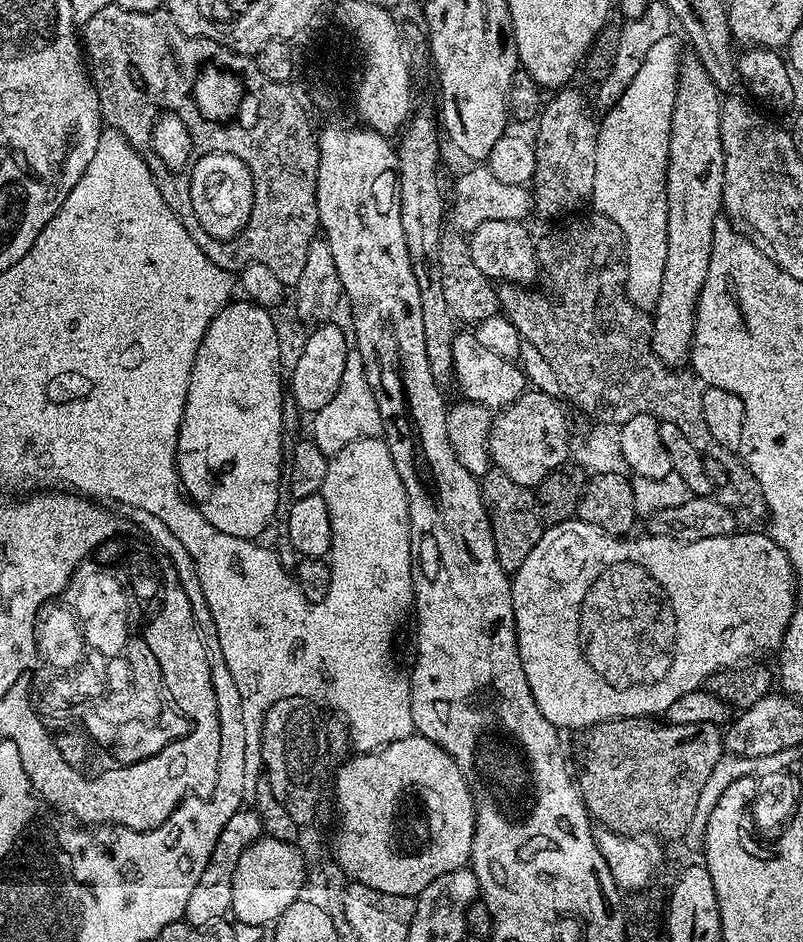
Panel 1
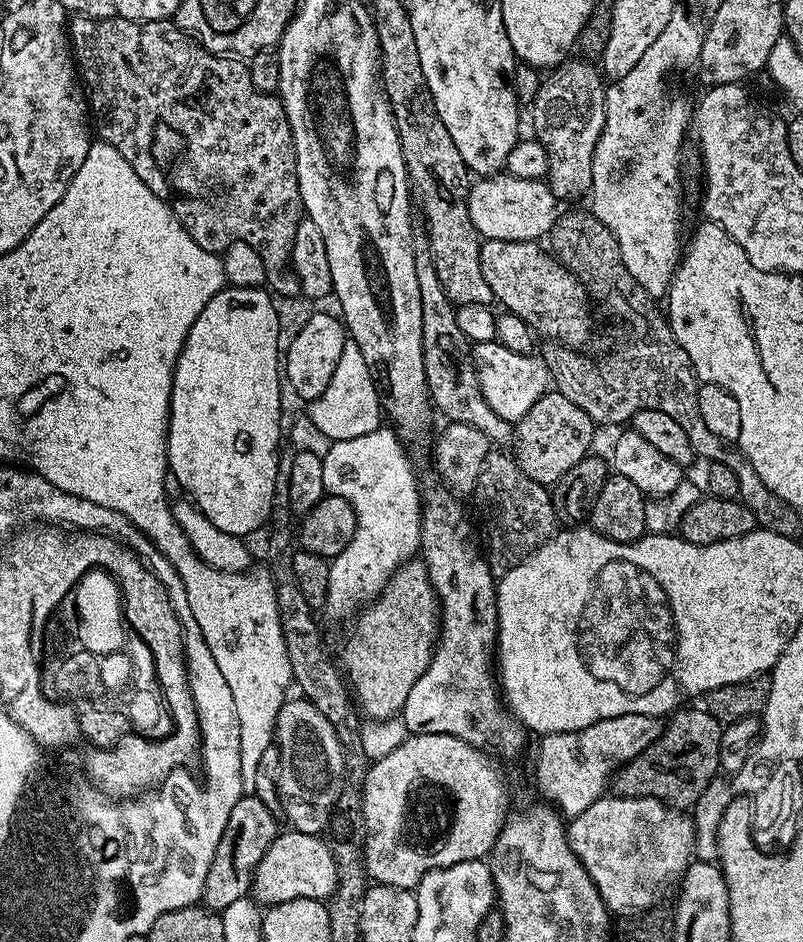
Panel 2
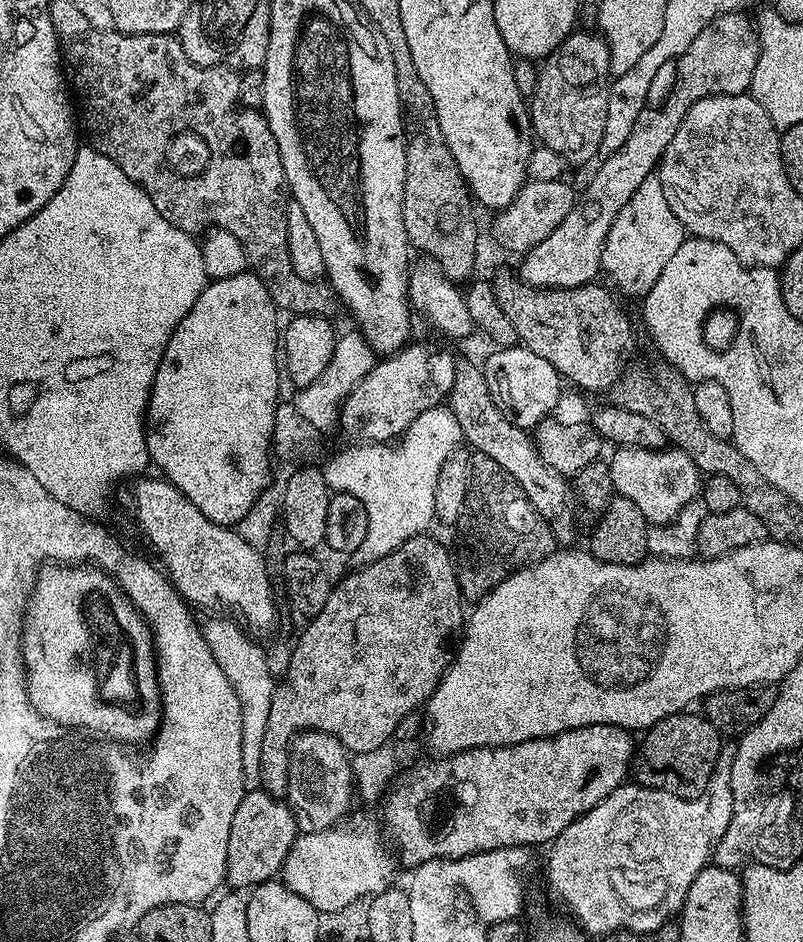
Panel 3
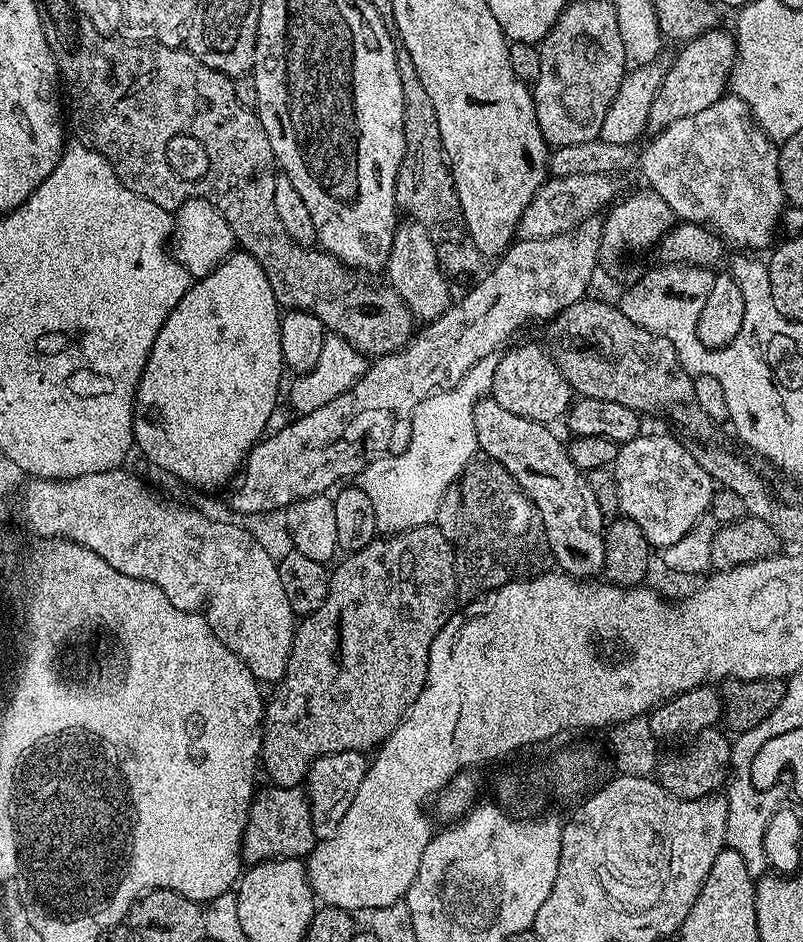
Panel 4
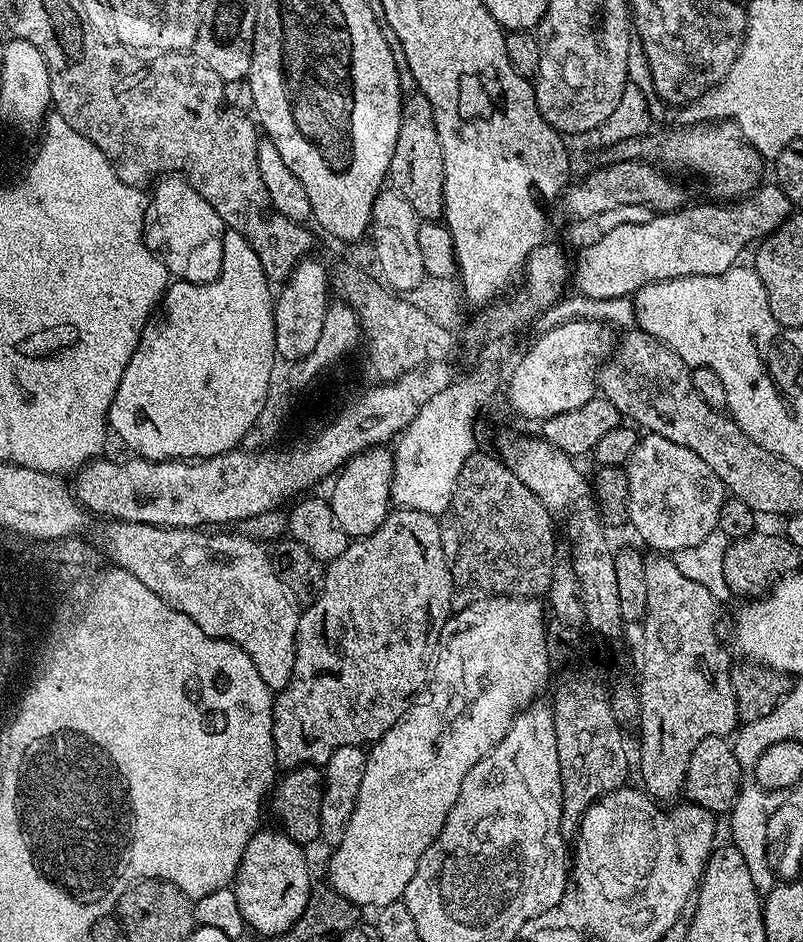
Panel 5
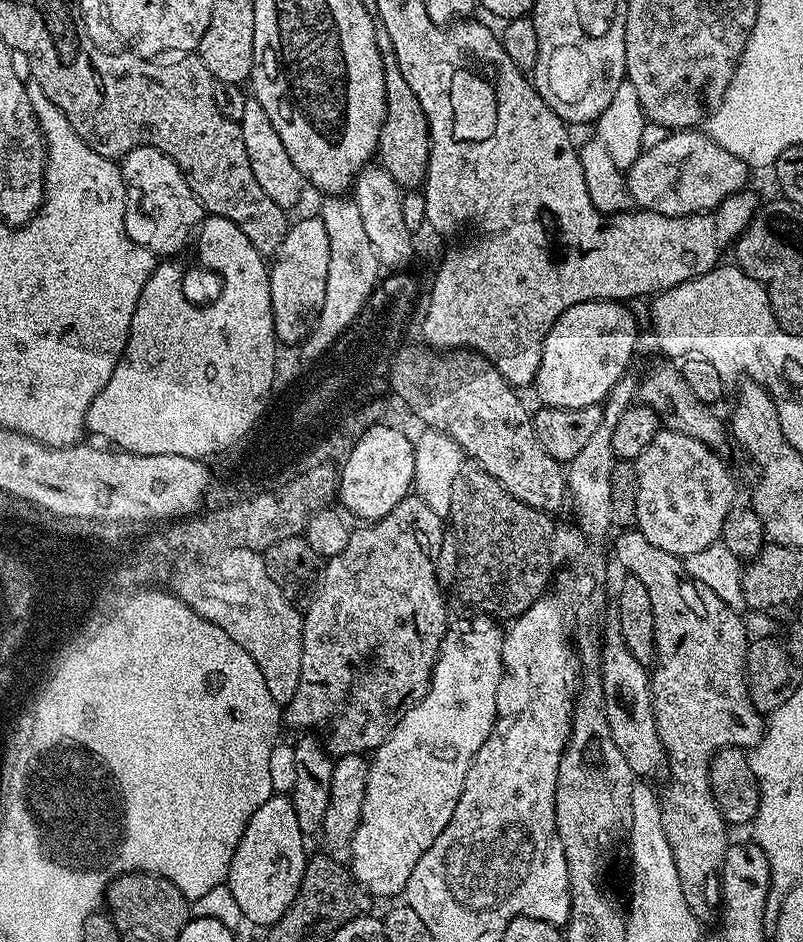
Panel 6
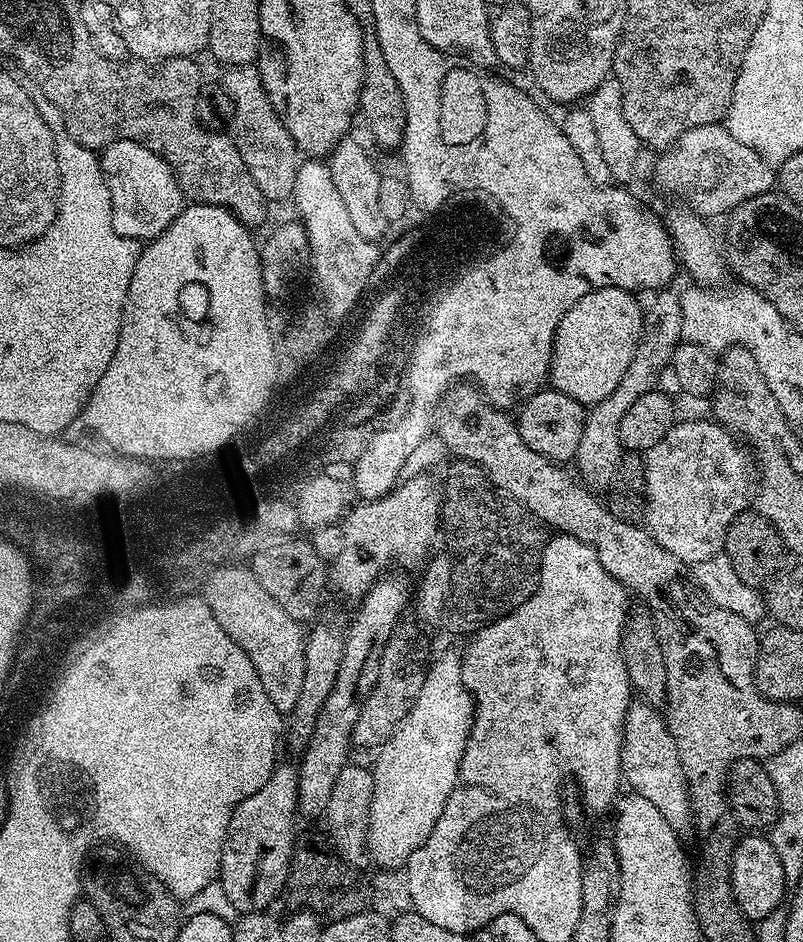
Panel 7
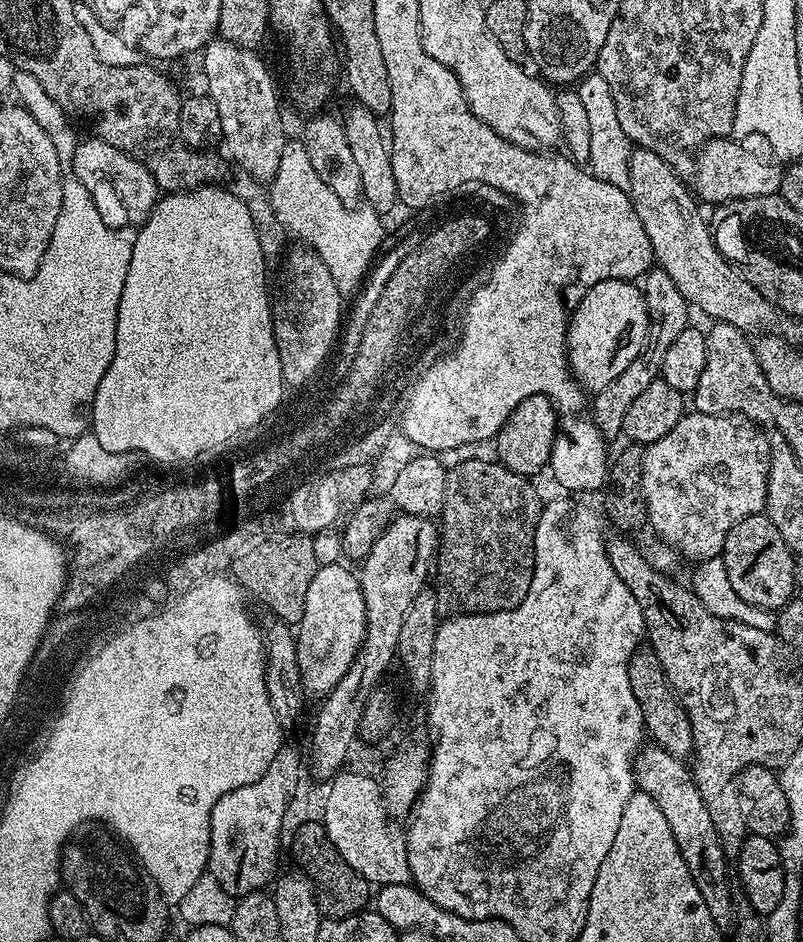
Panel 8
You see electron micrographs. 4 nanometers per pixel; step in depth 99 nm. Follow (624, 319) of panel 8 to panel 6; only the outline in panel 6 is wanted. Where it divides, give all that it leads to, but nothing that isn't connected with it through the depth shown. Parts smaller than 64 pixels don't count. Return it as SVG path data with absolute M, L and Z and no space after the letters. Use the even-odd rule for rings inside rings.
M583 300L570 306L550 326L542 346L542 362L534 381L536 396L545 408L585 408L603 405L610 390L626 375L636 352L636 318L627 303L619 300Z

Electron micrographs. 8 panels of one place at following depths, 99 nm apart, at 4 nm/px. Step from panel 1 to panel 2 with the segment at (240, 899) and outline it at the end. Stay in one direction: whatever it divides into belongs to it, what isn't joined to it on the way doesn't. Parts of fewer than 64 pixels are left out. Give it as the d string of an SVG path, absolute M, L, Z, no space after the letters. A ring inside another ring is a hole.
M287 831L276 835L266 854L262 854L262 862L252 871L251 895L264 906L290 902L294 898L327 901L336 888L335 858L327 842L319 835Z

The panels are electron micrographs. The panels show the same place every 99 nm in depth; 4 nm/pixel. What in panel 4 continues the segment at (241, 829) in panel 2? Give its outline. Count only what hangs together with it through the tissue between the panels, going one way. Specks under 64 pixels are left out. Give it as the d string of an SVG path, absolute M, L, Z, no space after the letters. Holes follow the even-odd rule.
M268 786L265 792L257 791L252 797L240 855L245 865L260 864L264 860L278 860L285 856L307 858L318 843L312 828L312 811L308 793L303 787L278 788Z

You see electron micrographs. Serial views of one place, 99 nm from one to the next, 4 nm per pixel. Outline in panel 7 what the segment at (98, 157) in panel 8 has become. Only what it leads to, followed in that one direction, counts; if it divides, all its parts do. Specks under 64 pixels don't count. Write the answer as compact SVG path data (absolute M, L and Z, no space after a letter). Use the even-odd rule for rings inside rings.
M119 140L106 146L99 153L100 169L104 172L104 185L108 187L108 200L112 203L112 225L119 236L131 240L147 242L160 236L178 218L178 214L186 207L184 191L178 186L172 168L154 150L142 147L138 142Z

